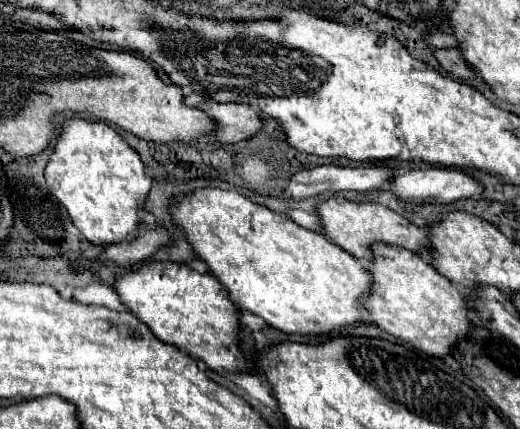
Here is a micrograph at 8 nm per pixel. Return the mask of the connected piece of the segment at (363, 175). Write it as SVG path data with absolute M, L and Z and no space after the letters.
M335 164L315 166L293 174L287 190L283 192L285 200L303 200L311 196L321 196L325 192L367 192L387 186L389 170L385 168L341 168Z

